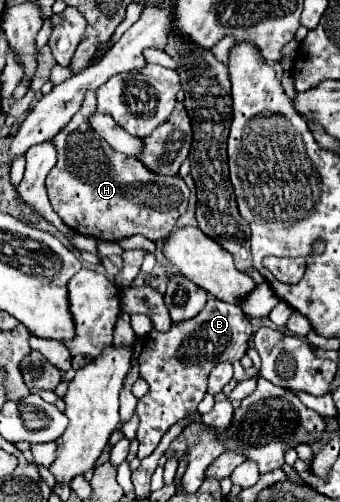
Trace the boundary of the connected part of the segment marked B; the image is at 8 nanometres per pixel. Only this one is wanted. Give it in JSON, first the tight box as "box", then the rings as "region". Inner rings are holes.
{"box":[137,299,251,459],"region":[[[209,299],[197,317],[183,323],[173,323],[167,333],[151,331],[143,337],[139,365],[141,377],[149,383],[149,391],[137,403],[137,413],[141,419],[137,429],[139,459],[153,453],[163,433],[173,423],[181,421],[187,411],[197,409],[203,395],[207,393],[207,375],[219,361],[237,361],[245,355],[251,333],[251,323],[237,305]]]}

